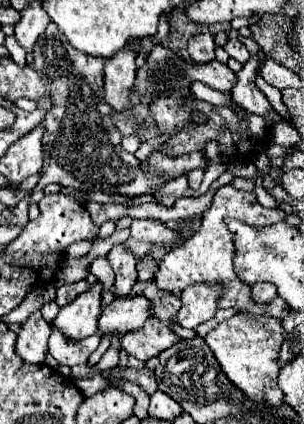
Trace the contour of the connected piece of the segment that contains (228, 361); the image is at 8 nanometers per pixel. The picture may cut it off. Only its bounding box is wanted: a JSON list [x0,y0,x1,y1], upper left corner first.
[204,313,286,407]

